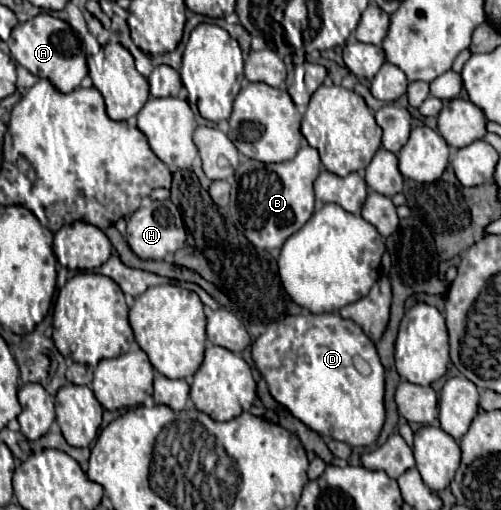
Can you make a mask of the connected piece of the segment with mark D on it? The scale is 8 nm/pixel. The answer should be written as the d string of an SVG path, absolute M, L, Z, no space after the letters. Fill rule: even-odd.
M339 314L287 316L281 322L269 324L267 332L253 342L251 356L257 370L263 374L271 396L279 404L283 404L297 420L301 420L309 430L345 442L349 446L371 446L377 440L385 422L385 408L383 408L385 374L375 344L353 320L343 320ZM353 356L361 356L363 360L369 362L371 366L369 376L361 376L355 370Z

